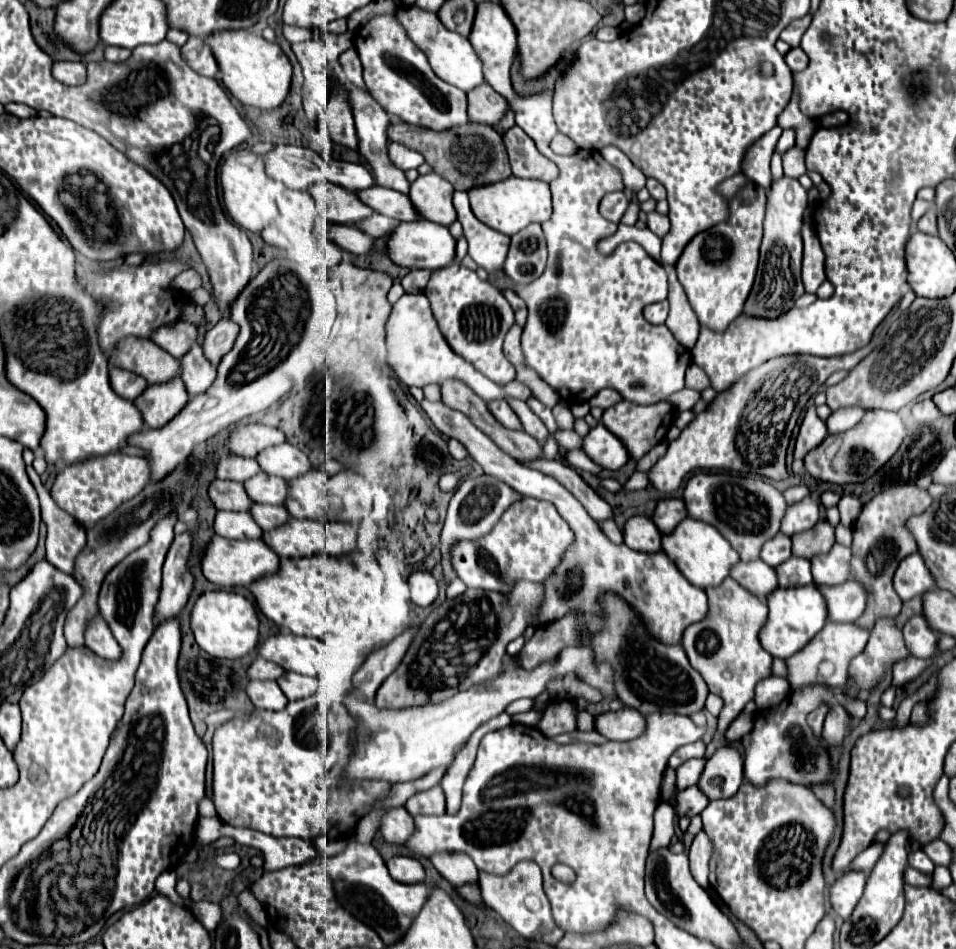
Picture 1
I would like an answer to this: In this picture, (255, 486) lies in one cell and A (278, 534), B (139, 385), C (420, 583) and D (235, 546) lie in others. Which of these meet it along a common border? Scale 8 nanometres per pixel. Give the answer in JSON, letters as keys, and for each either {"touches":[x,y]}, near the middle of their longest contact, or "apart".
{"A":"apart","B":"apart","C":"apart","D":"apart"}

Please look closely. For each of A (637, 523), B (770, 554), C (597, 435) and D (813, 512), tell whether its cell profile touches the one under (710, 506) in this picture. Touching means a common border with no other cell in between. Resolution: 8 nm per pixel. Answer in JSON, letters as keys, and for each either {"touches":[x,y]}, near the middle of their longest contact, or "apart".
{"A":"apart","B":{"touches":[764,543]},"C":"apart","D":{"touches":[782,518]}}

